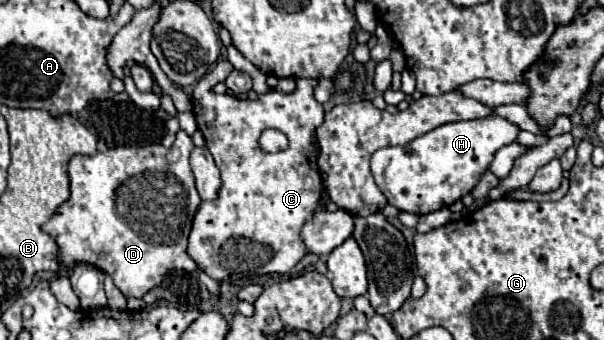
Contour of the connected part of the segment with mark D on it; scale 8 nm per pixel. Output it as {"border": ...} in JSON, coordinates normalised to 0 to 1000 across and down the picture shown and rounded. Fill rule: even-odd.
{"border":[[[298,382],[285,435],[272,435],[268,424],[192,429],[156,459],[123,459],[113,482],[116,582],[96,612],[93,635],[73,659],[73,676],[93,700],[106,776],[123,782],[126,771],[142,771],[162,782],[189,818],[189,835],[209,876],[235,876],[245,853],[262,847],[281,794],[321,800],[325,776],[308,747],[308,718],[334,588],[325,565],[311,476],[318,435],[318,406]]]}

